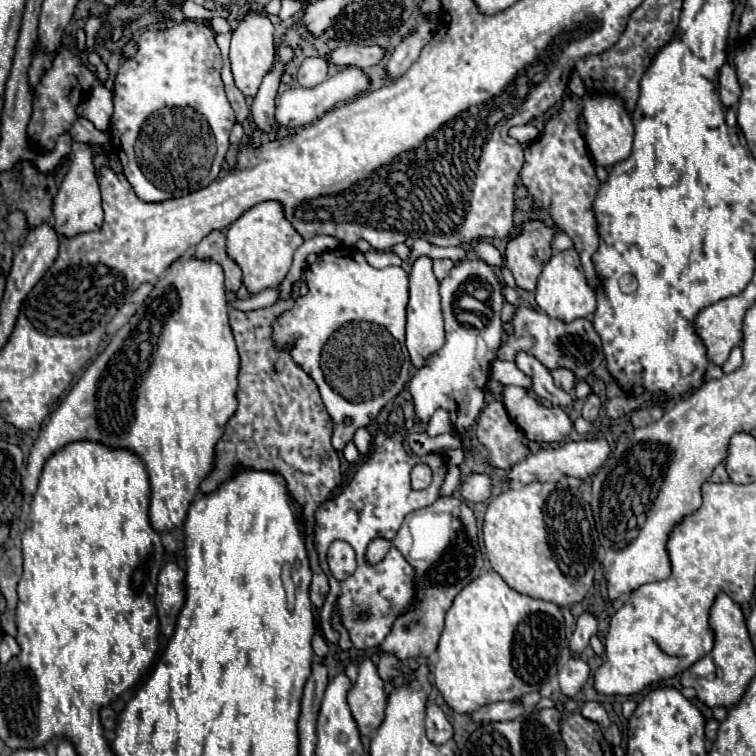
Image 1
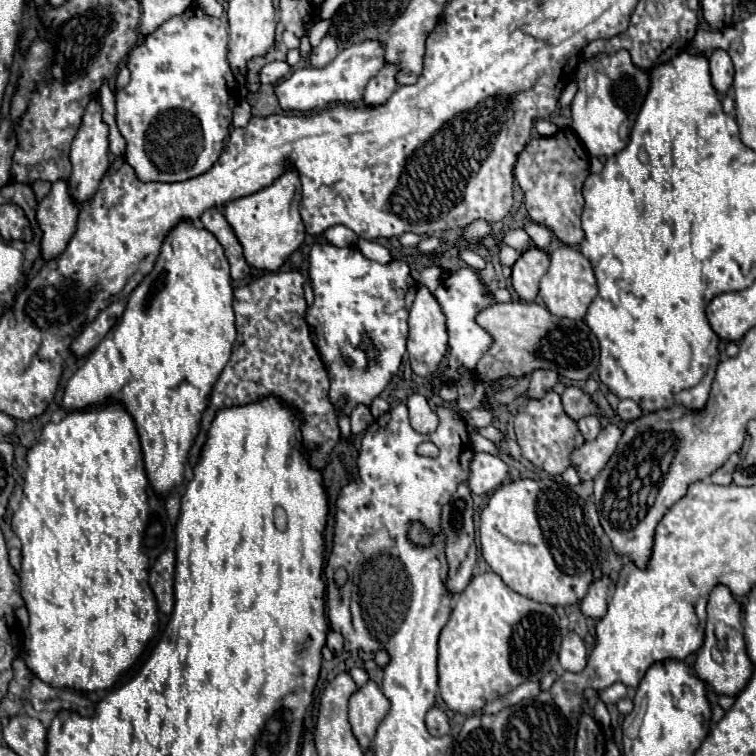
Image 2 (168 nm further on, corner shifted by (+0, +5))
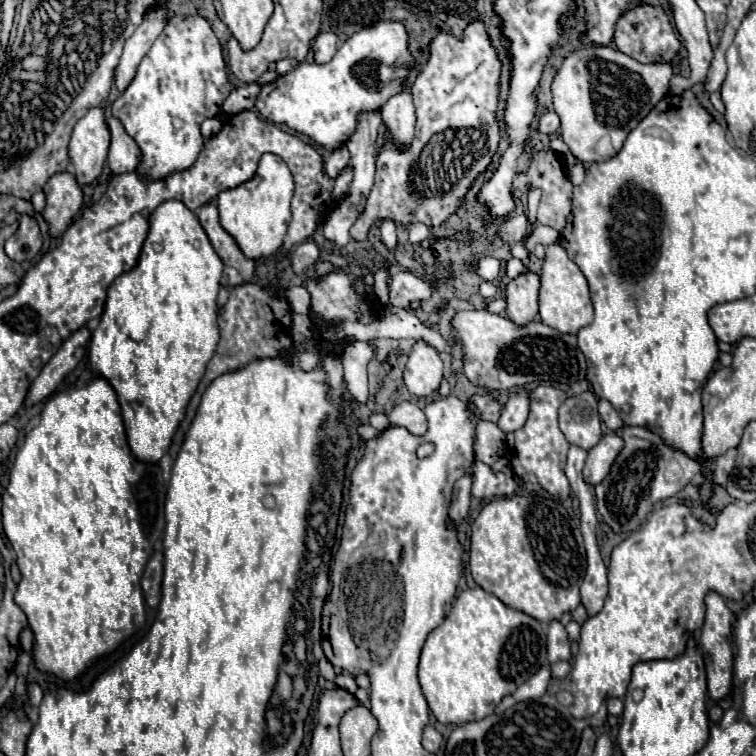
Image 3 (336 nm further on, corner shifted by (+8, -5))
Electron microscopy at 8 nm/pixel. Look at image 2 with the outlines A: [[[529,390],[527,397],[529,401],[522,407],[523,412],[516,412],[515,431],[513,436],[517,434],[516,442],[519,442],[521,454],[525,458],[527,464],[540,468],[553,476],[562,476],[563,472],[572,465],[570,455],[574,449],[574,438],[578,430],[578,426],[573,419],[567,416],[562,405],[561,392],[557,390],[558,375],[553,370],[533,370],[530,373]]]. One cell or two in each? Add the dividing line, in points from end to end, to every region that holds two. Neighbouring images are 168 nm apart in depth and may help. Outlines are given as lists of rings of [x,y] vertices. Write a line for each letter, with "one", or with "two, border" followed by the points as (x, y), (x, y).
A: two, border (556, 389), (552, 388), (543, 397), (531, 398), (529, 400)

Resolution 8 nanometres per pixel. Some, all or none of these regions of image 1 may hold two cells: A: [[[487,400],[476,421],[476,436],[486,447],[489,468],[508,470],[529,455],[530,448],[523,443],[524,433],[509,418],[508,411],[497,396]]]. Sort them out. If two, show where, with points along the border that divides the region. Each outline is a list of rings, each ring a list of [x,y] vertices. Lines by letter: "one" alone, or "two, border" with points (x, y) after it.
A: one

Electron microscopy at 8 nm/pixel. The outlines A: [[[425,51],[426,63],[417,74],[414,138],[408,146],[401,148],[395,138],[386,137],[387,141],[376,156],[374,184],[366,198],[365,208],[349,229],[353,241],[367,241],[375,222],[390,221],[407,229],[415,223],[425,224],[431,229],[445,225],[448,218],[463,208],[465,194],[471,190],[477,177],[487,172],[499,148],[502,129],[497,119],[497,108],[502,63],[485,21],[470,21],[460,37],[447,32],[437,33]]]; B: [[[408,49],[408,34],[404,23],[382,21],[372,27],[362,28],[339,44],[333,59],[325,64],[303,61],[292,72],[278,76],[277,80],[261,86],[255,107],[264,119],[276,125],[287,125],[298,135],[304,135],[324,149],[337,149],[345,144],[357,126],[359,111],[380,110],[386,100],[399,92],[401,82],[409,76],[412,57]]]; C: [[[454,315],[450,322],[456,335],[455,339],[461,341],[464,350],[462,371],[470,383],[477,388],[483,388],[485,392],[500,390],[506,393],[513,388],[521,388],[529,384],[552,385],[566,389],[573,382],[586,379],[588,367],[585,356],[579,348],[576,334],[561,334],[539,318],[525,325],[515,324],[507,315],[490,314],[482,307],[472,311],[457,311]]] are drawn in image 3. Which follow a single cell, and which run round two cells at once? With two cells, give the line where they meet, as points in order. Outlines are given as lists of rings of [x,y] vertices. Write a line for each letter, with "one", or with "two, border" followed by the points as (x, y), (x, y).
A: one
B: one
C: one

